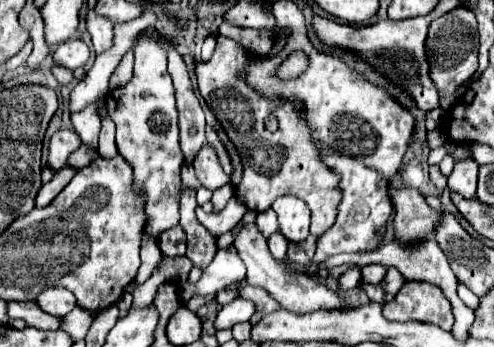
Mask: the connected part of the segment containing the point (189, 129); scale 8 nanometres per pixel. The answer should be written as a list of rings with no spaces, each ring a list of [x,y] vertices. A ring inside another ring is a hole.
[[[172,49],[168,51],[168,71],[174,81],[176,105],[180,113],[180,145],[182,145],[186,163],[190,165],[196,153],[200,151],[200,147],[206,143],[204,111],[200,107],[198,97],[192,91],[188,69],[178,51],[172,51]]]

